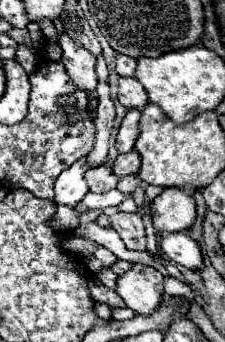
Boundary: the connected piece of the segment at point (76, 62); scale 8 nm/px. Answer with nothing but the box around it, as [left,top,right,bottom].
[58,32,98,92]

